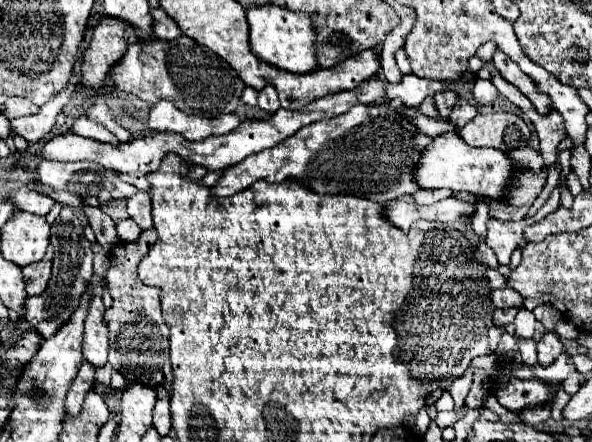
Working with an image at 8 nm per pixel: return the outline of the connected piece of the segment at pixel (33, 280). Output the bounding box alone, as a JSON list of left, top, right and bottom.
[22,250,52,296]

